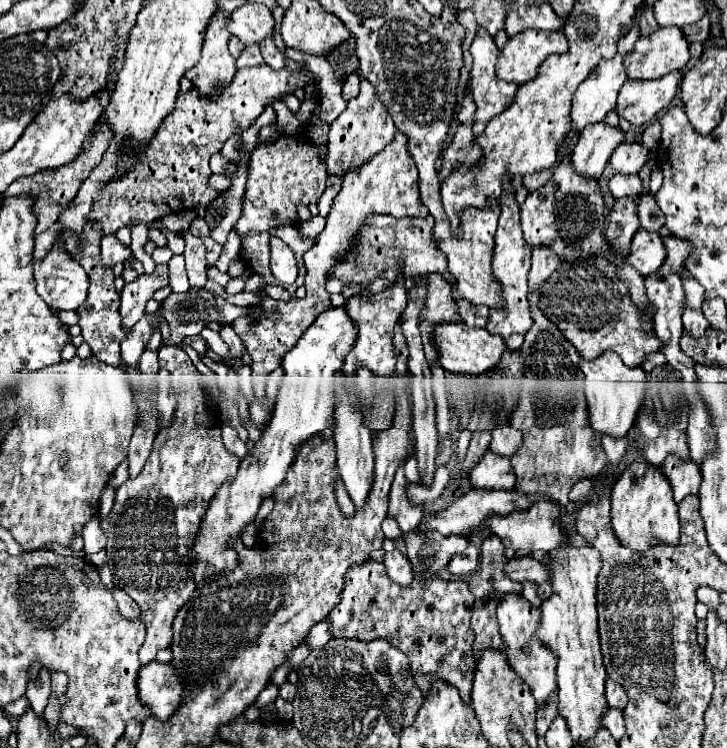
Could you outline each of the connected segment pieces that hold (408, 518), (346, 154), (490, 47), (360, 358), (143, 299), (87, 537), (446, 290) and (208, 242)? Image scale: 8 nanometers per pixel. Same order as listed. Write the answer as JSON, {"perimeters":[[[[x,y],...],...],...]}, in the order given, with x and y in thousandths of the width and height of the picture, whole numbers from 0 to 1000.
{"perimeters":[[[[547,626],[545,628],[545,639],[539,644],[534,693],[542,693],[553,711],[567,711],[572,706],[572,701],[578,698],[578,693],[572,693],[572,687],[580,682],[580,676],[572,676],[572,674],[567,674],[561,668],[558,652],[561,652],[561,642],[556,636],[556,626]]],[[[495,102],[495,126],[484,131],[476,142],[476,147],[454,166],[454,187],[451,187],[451,227],[459,235],[473,235],[481,222],[498,222],[498,217],[509,214],[514,206],[520,206],[531,193],[542,187],[545,168],[520,131],[514,115]]],[[[657,37],[657,45],[655,45],[655,51],[652,51],[649,61],[646,61],[646,72],[652,78],[649,94],[646,94],[646,120],[649,120],[652,136],[657,142],[655,158],[652,158],[652,179],[660,179],[669,171],[669,166],[674,163],[674,158],[693,150],[707,136],[710,123],[713,123],[713,112],[702,112],[702,110],[693,110],[693,107],[682,104],[680,86],[682,86],[682,78],[688,72],[688,67],[682,64],[680,51],[671,45],[669,37]]],[[[547,366],[542,380],[550,385],[531,385],[528,390],[520,393],[509,393],[509,396],[484,396],[476,404],[476,417],[481,420],[481,425],[487,428],[487,433],[492,436],[492,455],[484,463],[484,468],[476,476],[473,484],[473,497],[476,500],[487,500],[492,484],[506,489],[509,495],[514,495],[520,503],[536,503],[542,500],[542,489],[545,489],[545,476],[539,471],[539,449],[542,449],[542,436],[547,433],[556,409],[558,409],[558,385],[556,385],[556,369]]],[[[230,353],[215,356],[209,366],[191,368],[184,377],[176,377],[168,390],[168,406],[165,420],[173,441],[182,441],[182,436],[201,420],[201,404],[209,398],[209,393],[232,381],[232,362]]],[[[129,693],[129,698],[121,698],[116,703],[113,719],[116,719],[116,738],[118,741],[129,741],[129,738],[138,738],[146,733],[146,717],[140,714],[135,693]]],[[[589,366],[589,393],[583,401],[583,412],[578,417],[578,444],[583,457],[583,471],[589,484],[600,484],[600,465],[594,460],[591,444],[605,430],[633,430],[627,404],[622,398],[622,385],[608,372],[608,366]]],[[[278,318],[278,324],[281,324],[281,329],[283,329],[283,334],[286,334],[286,353],[289,356],[294,356],[297,353],[297,348],[300,348],[300,342],[305,340],[305,329],[300,326],[300,324],[294,324],[292,318]]]]}

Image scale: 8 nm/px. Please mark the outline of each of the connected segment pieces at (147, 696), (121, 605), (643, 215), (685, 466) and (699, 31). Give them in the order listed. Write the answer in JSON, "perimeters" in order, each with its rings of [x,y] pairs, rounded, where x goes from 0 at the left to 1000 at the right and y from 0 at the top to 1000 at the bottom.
{"perimeters":[[[[215,882],[193,893],[187,920],[193,939],[206,947],[206,952],[217,963],[228,963],[234,960],[234,955],[239,955],[242,944],[248,944],[253,922],[248,909],[237,898],[237,890],[220,888]]],[[[157,789],[157,799],[160,799],[162,816],[165,816],[165,821],[168,821],[171,826],[193,826],[193,816],[190,816],[187,805],[184,805],[179,797],[173,797],[173,791]]],[[[889,259],[880,262],[880,273],[878,273],[878,289],[880,289],[880,299],[886,307],[894,310],[905,310],[913,302],[913,291],[911,291],[911,281],[905,281],[900,265],[900,259]]],[[[922,610],[911,620],[911,631],[916,634],[916,639],[927,652],[927,671],[935,671],[946,660],[960,660],[966,636],[963,636],[963,626],[952,615],[938,618]]],[[[968,21],[966,27],[960,27],[960,29],[949,32],[949,35],[941,35],[938,40],[941,40],[946,56],[968,59],[974,53],[974,45],[977,45],[977,21]]]]}

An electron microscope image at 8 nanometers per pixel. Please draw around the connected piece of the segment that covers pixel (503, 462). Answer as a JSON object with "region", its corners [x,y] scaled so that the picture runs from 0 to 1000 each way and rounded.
{"region":[[[669,602],[669,607],[646,628],[644,636],[649,650],[663,655],[704,655],[710,647],[710,636],[702,623],[702,615],[674,602]]]}

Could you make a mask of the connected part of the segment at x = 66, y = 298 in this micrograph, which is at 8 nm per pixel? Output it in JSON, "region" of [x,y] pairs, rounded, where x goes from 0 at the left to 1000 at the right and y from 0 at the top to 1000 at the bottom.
{"region":[[[77,324],[55,353],[47,353],[52,393],[69,412],[105,414],[118,401],[121,372],[113,356]]]}

